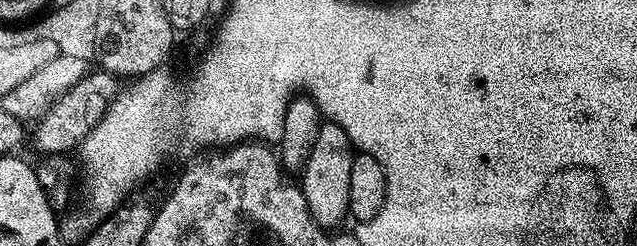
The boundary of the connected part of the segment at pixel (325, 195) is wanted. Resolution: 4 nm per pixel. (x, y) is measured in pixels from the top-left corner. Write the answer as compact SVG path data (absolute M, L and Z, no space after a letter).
M334 122L320 123L317 130L317 142L309 150L309 158L301 169L301 187L309 210L321 226L335 226L342 216L348 215L349 206L349 173L353 167L356 153L349 134L341 130Z

